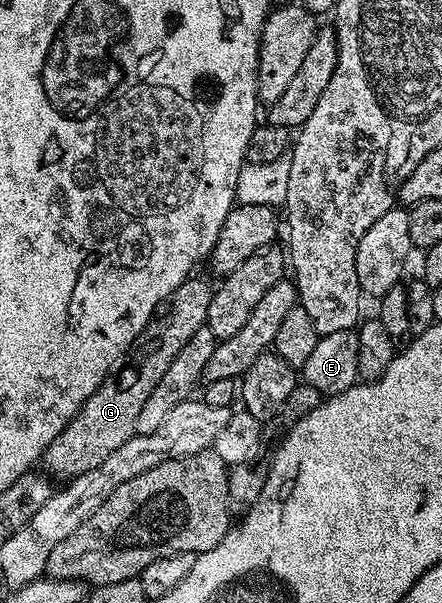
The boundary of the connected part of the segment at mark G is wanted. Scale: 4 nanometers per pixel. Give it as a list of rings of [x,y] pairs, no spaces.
[[[188,276],[175,289],[175,293],[169,299],[171,315],[155,331],[152,329],[146,335],[148,354],[136,366],[127,366],[119,375],[116,373],[102,382],[93,392],[93,396],[89,396],[89,400],[83,402],[79,413],[71,419],[68,426],[63,428],[57,440],[49,444],[41,462],[42,465],[47,465],[46,473],[52,479],[70,480],[97,468],[97,464],[103,463],[112,452],[117,452],[117,448],[121,448],[121,444],[125,444],[125,440],[129,440],[136,434],[137,416],[141,416],[141,408],[145,408],[145,400],[153,396],[153,388],[161,384],[161,376],[165,376],[169,364],[177,360],[181,348],[189,344],[193,332],[207,325],[213,286],[210,286],[205,279],[195,277]]]

